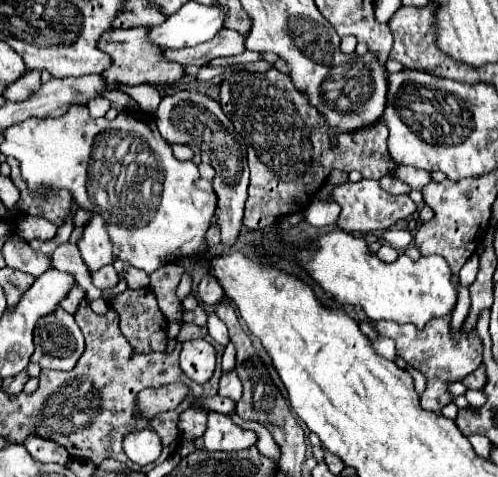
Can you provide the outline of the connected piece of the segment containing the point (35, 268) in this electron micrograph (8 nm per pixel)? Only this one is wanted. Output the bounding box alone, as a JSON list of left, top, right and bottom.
[2,234,50,278]

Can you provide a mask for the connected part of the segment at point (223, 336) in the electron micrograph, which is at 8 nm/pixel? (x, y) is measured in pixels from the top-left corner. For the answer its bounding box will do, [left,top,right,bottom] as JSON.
[206,312,230,344]

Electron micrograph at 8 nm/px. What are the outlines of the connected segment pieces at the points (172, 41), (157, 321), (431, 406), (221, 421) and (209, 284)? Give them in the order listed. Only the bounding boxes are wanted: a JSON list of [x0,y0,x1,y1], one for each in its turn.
[[148,2,226,48],[110,288,166,354],[374,314,482,412],[202,412,258,452],[198,274,224,306]]

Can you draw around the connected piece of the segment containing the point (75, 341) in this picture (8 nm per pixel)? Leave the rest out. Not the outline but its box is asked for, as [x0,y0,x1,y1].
[32,306,84,370]

